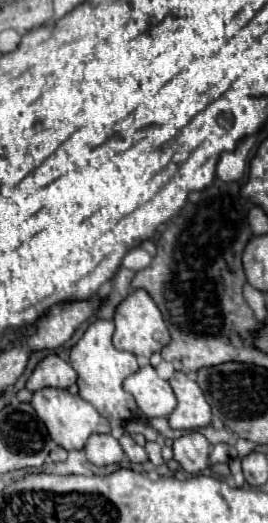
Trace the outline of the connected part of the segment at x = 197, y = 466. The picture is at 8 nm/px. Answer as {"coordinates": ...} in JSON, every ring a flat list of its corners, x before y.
{"coordinates":[[191,431,173,443,175,461,187,473,199,473,209,465,209,449,211,443,199,431]]}

